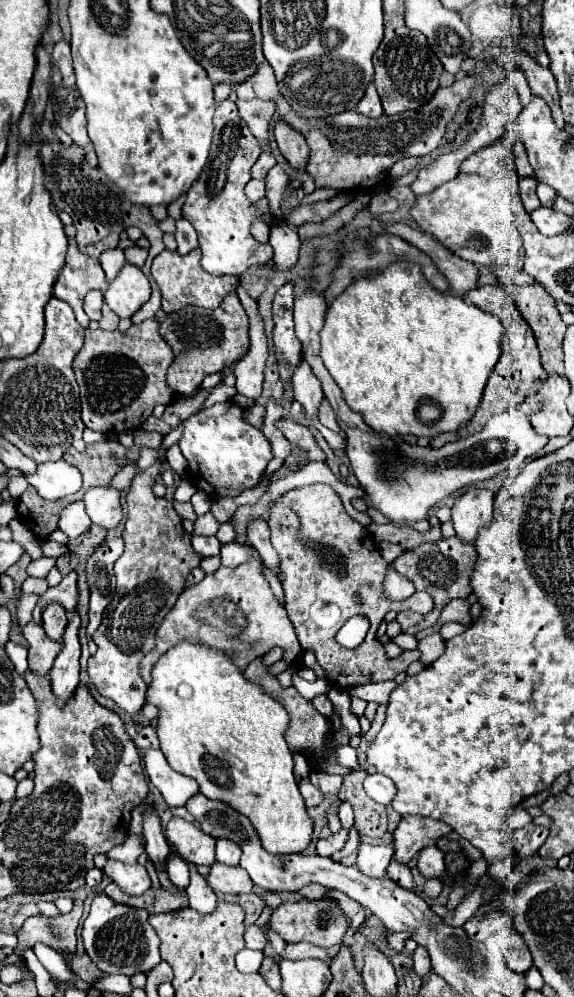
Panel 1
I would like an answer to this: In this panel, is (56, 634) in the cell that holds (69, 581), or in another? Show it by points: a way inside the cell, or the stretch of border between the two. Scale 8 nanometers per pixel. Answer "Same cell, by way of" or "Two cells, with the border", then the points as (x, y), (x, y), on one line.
Two cells, with the border (43, 609), (49, 606), (49, 604), (59, 603), (66, 610), (66, 613), (70, 615)

